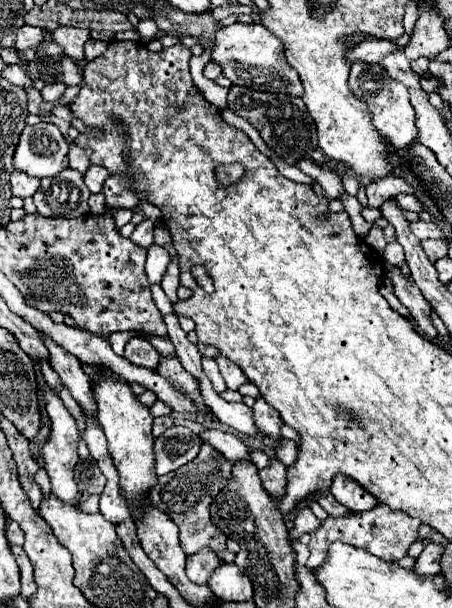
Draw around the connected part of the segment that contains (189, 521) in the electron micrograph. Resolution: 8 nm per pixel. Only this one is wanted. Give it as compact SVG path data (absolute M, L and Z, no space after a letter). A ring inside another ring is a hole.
M201 441L201 451L195 457L195 461L189 461L189 465L183 465L177 469L177 473L169 473L159 479L159 485L149 493L149 501L155 509L163 511L171 517L171 521L181 531L181 547L187 555L193 555L205 547L211 547L215 551L223 551L227 545L227 535L213 525L209 505L213 497L227 485L231 479L231 461L227 461L217 449L213 449L209 443Z

